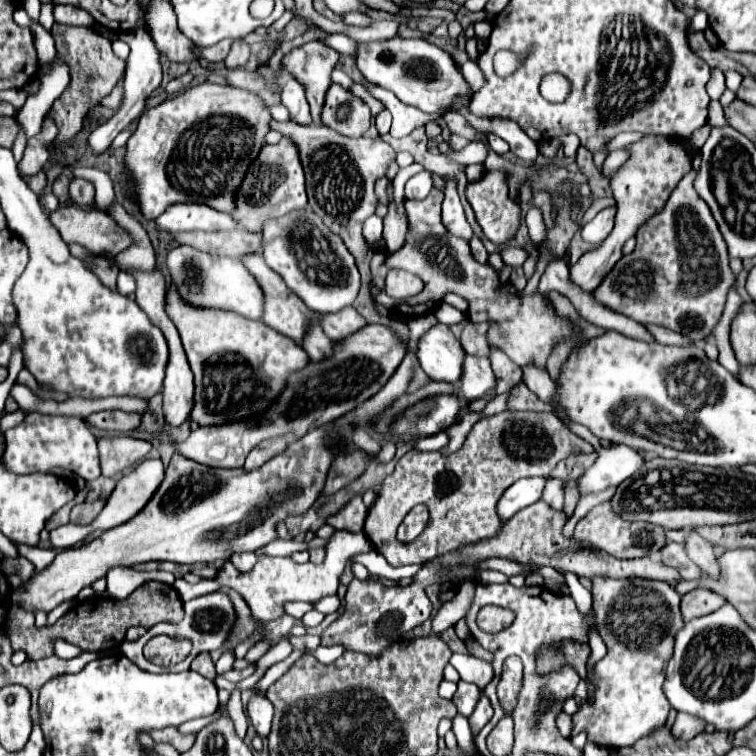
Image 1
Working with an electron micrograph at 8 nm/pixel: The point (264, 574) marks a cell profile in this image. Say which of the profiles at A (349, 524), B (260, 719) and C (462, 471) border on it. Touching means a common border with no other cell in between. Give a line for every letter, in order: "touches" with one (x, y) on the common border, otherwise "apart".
A: touches (349, 530)
B: apart
C: touches (368, 539)

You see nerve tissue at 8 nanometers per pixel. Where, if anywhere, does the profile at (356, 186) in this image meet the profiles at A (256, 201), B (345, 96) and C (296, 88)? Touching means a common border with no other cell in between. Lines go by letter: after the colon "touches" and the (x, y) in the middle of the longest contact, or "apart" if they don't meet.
A: touches (301, 166)
B: touches (337, 131)
C: touches (301, 124)

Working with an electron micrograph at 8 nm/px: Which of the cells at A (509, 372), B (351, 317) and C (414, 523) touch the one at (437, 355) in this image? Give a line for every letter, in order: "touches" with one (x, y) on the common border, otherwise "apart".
A: apart
B: apart
C: apart

